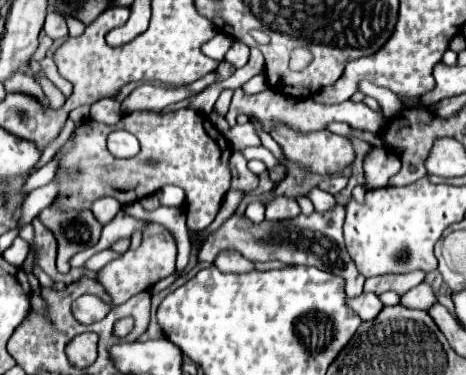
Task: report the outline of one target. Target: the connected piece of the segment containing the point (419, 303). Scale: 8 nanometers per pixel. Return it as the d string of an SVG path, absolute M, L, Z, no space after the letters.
M420 283L418 287L410 289L408 293L404 293L400 297L400 305L408 307L408 309L428 309L436 303L436 295L434 289L426 283Z

